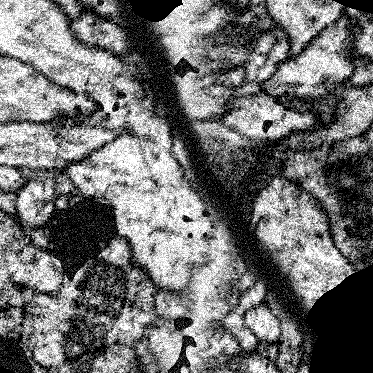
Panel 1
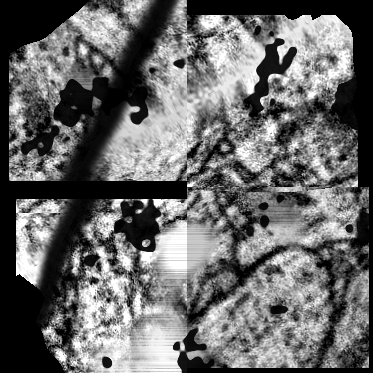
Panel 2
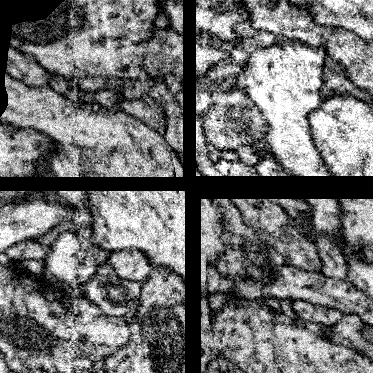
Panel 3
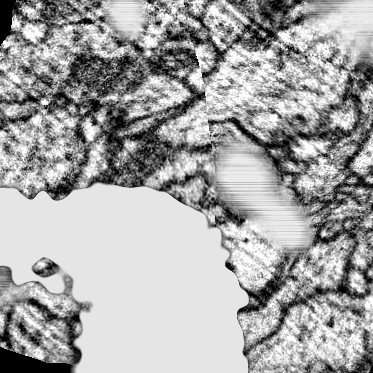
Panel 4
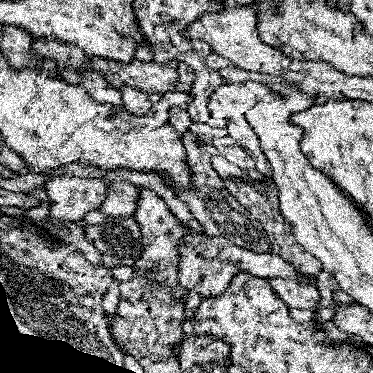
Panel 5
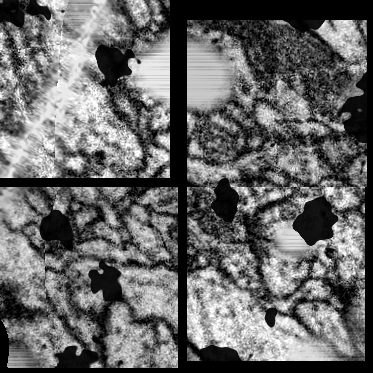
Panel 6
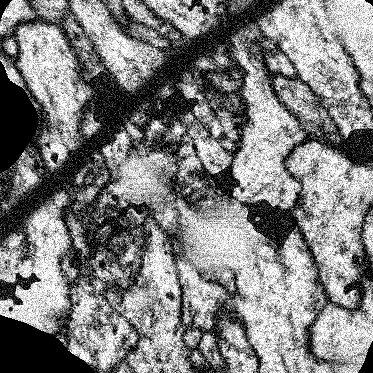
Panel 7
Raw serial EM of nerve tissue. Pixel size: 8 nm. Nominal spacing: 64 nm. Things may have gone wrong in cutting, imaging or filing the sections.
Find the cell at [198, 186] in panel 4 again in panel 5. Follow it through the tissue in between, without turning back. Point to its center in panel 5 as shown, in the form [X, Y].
[219, 164]

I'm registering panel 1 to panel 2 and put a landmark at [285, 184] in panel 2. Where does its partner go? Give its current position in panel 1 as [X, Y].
[220, 99]

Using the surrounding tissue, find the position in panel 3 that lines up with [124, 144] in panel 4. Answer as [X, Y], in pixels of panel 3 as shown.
[220, 260]

